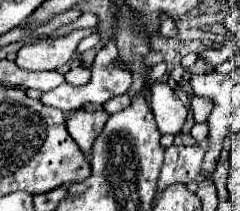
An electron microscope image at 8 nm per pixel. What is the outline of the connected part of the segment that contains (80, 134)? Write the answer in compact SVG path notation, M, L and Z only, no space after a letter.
M85 108L73 110L71 116L67 116L67 132L73 136L73 140L79 144L79 148L89 154L91 144L95 142L95 136L103 130L103 124L107 122L107 112L105 110L95 110L87 112Z

